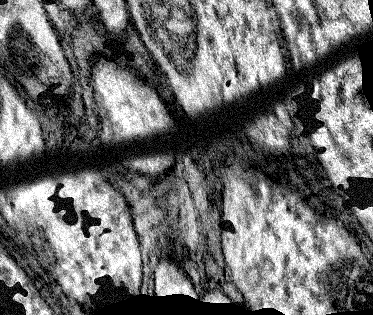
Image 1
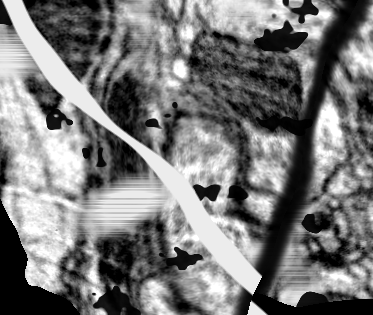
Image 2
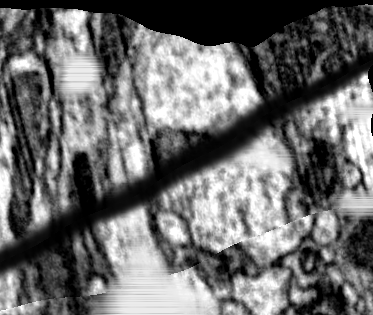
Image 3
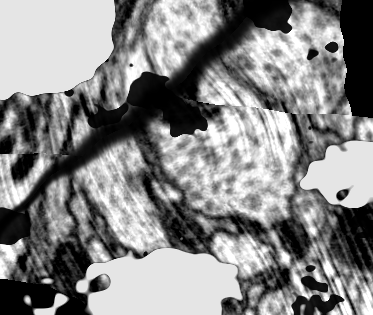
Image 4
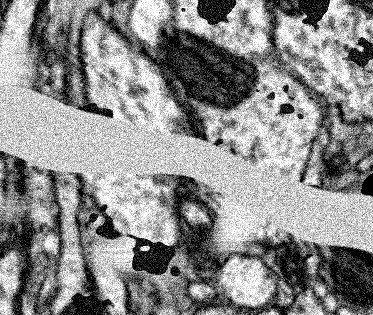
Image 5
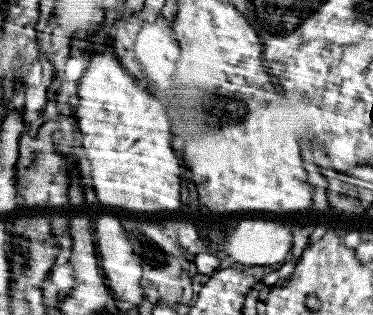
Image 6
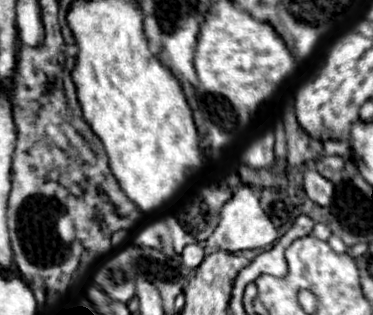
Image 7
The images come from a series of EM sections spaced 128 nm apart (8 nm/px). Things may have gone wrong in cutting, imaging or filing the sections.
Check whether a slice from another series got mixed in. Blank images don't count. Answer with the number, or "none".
1

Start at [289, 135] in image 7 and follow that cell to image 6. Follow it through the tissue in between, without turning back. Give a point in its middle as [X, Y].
[350, 195]

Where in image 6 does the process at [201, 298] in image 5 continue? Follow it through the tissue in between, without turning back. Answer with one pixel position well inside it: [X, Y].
[205, 263]

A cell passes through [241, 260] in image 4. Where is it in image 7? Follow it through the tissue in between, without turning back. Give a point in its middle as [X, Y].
[245, 227]

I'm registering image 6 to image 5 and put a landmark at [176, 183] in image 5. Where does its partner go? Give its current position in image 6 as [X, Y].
[183, 195]

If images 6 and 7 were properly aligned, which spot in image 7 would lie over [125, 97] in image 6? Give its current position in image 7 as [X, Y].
[139, 83]

